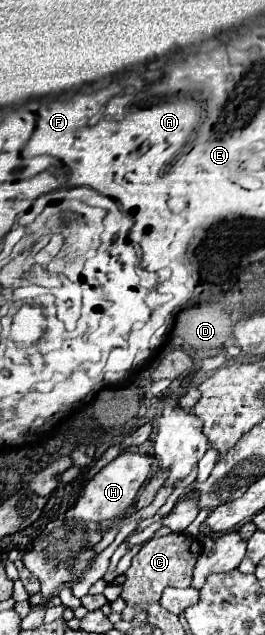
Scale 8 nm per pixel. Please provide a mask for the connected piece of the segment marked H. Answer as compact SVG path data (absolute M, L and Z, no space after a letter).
M124 452L118 458L114 458L108 466L98 470L82 488L82 494L78 502L66 512L66 516L72 520L84 520L84 522L102 522L102 520L114 520L122 516L132 504L136 494L140 492L140 486L150 476L150 458L136 454L136 452Z

